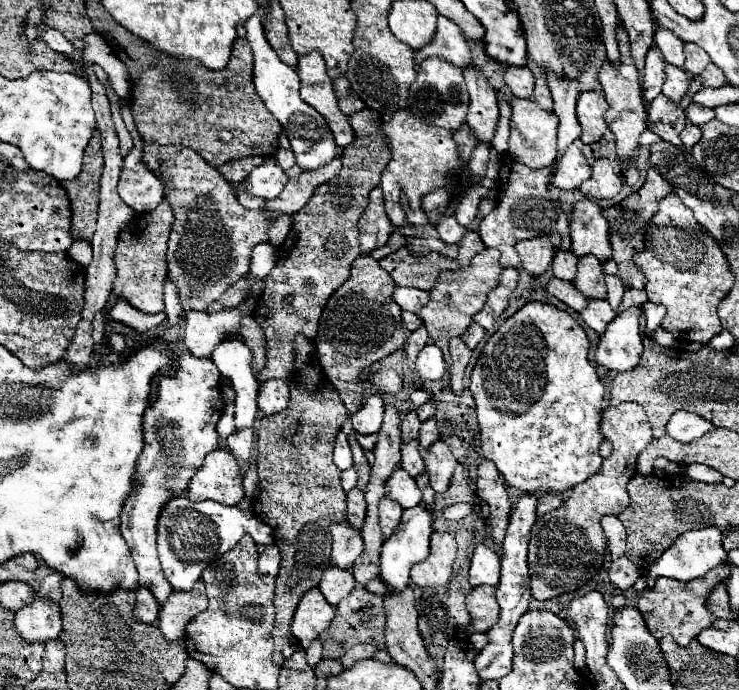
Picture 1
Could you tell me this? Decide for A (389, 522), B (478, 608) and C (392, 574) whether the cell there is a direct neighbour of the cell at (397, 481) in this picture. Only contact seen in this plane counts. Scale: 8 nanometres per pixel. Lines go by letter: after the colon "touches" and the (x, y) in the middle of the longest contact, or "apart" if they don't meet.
A: touches (395, 501)
B: apart
C: touches (412, 506)

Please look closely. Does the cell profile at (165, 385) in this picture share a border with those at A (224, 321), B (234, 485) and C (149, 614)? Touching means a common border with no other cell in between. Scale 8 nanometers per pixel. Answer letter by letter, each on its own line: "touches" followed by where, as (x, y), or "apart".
A: touches (197, 356)
B: touches (200, 468)
C: touches (152, 593)

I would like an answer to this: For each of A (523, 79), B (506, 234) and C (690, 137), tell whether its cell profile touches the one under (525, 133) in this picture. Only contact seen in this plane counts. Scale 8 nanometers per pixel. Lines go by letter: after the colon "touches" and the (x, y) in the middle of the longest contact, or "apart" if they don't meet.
A: touches (521, 98)
B: touches (521, 162)
C: apart

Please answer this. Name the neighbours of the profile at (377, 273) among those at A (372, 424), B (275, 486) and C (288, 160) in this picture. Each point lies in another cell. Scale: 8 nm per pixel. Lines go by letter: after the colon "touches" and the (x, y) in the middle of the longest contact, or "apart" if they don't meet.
A: touches (361, 407)
B: touches (340, 398)
C: apart

